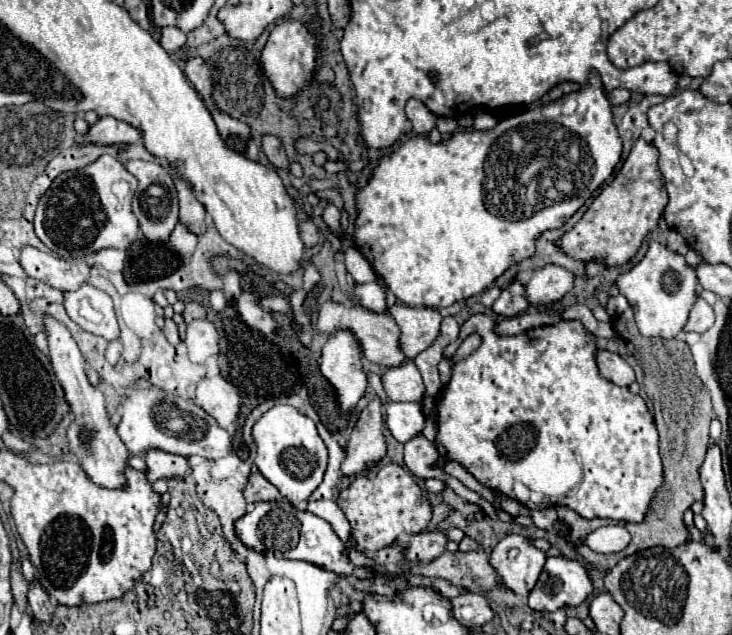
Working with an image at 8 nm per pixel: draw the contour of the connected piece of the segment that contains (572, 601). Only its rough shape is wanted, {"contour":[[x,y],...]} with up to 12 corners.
{"contour":[[547,557],[529,607],[577,607],[593,593],[581,561]]}

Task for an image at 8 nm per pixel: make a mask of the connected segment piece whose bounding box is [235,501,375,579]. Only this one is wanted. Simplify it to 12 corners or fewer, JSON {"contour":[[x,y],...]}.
{"contour":[[287,501],[257,503],[235,521],[257,553],[359,579],[331,525]]}

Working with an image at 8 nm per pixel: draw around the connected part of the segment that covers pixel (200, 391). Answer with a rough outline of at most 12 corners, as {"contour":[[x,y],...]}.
{"contour":[[221,375],[201,379],[197,405],[227,429],[239,415],[239,391]]}

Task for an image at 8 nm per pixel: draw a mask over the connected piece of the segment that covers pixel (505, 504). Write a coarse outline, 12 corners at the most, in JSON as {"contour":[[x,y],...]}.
{"contour":[[495,493],[509,515],[529,515],[525,505]]}

